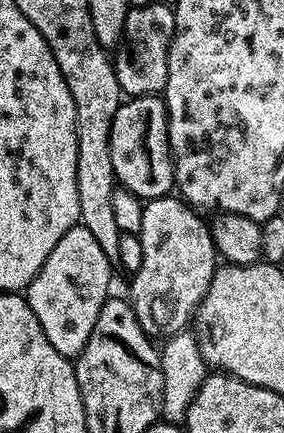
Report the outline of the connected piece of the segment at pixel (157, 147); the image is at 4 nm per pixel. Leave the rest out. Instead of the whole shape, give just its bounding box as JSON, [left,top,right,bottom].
[111,95,176,202]

